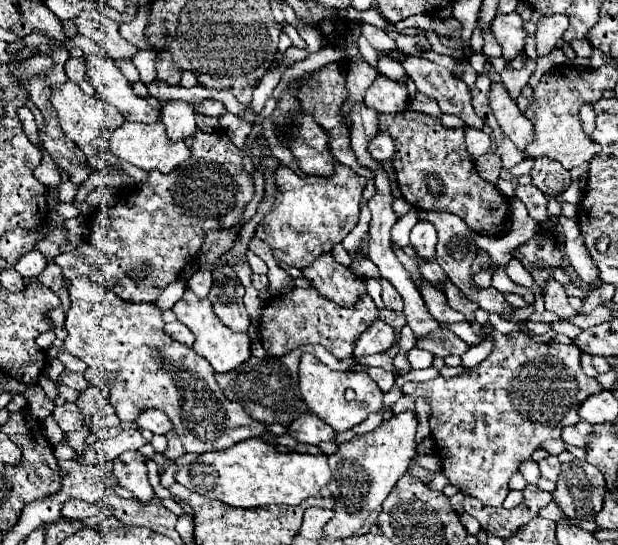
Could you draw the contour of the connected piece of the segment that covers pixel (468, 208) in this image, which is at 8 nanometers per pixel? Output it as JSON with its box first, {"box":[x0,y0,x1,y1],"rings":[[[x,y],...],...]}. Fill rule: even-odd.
{"box":[380,112,508,236],"rings":[[[400,112],[400,114],[380,114],[380,132],[386,132],[394,138],[396,154],[392,166],[396,170],[398,186],[402,194],[410,194],[410,204],[418,210],[446,210],[460,216],[480,234],[496,236],[502,228],[502,222],[508,218],[508,202],[500,190],[486,180],[482,180],[466,154],[464,130],[448,130],[440,124],[438,118],[432,118],[422,112]],[[428,178],[438,178],[442,184],[440,194],[428,190]]]}

